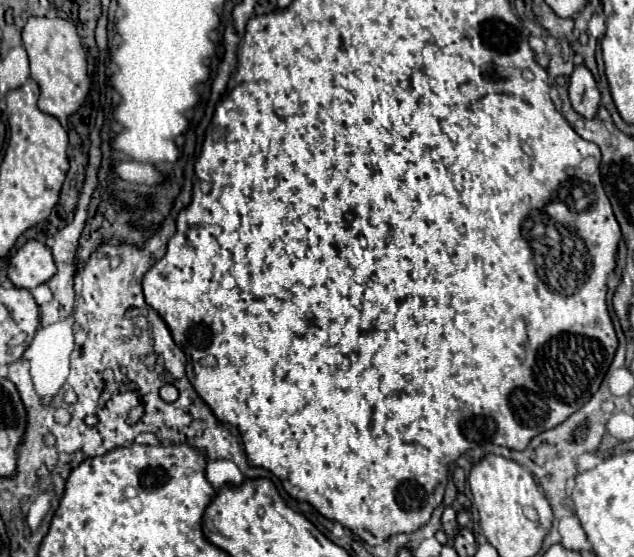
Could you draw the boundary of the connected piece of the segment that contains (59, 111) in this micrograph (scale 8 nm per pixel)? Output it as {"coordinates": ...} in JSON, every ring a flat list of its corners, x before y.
{"coordinates":[[30,17,22,29,22,45,30,59,30,75,40,87,38,109,66,121,82,107,90,89,90,79,86,73,86,49,82,47,76,25,60,17]]}

